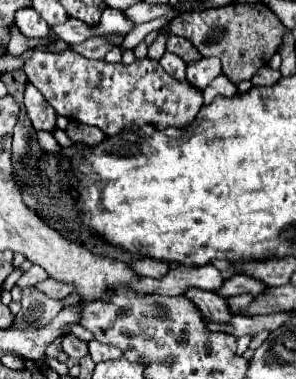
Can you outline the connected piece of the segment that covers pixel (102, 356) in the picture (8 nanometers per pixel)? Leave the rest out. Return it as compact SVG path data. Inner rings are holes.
M91 341L91 343L89 343L89 355L91 355L91 359L93 359L95 363L101 363L101 361L115 359L115 357L119 357L119 355L123 355L123 353L121 353L121 349L115 347L115 345L107 345L107 343L101 343L101 341Z

